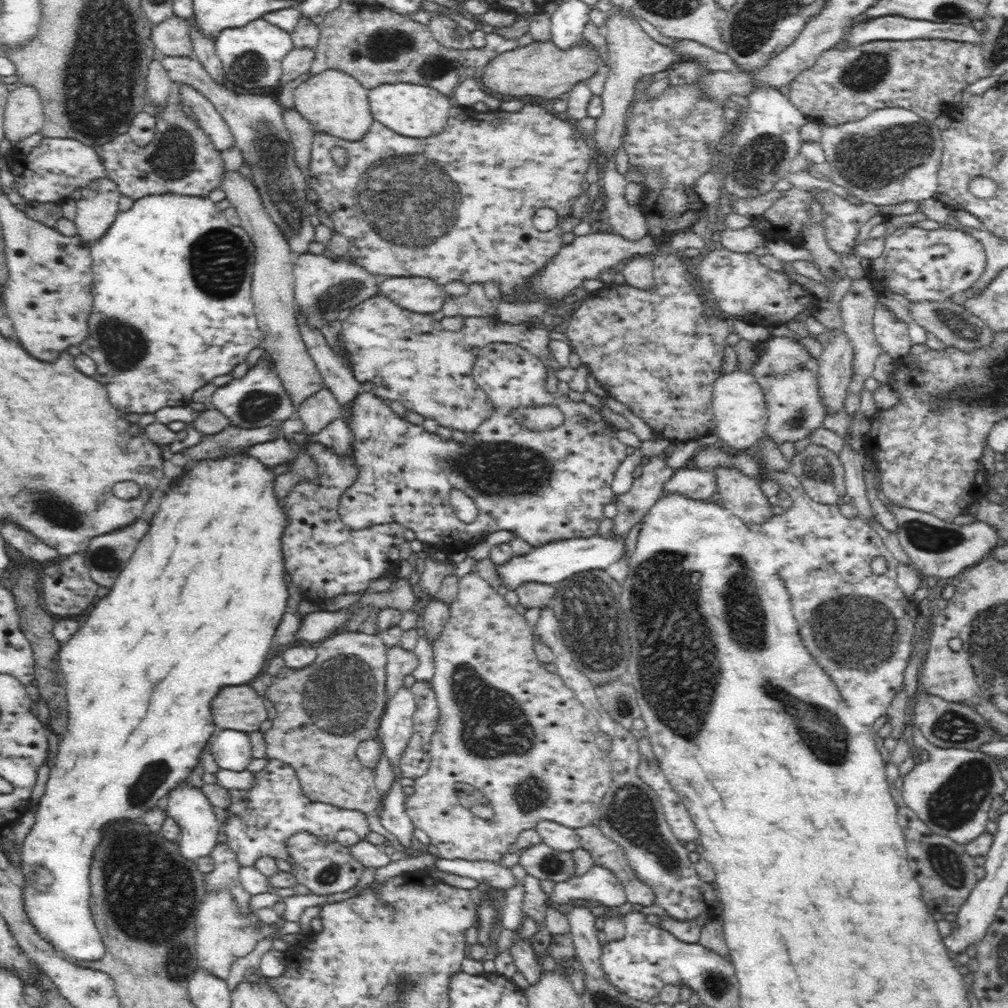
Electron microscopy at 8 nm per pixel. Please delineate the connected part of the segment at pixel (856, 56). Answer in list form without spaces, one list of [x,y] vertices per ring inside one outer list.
[[[914,39],[914,40],[875,40],[872,42],[865,42],[860,46],[850,46],[848,49],[832,48],[825,50],[824,53],[820,53],[816,58],[816,62],[806,70],[803,70],[802,74],[798,74],[793,81],[790,81],[788,86],[790,88],[789,100],[793,103],[794,107],[808,117],[810,120],[819,123],[820,125],[827,126],[839,126],[845,123],[860,121],[868,114],[872,114],[874,110],[880,110],[887,107],[898,109],[905,109],[913,111],[918,114],[922,119],[934,120],[937,114],[940,114],[941,110],[952,104],[952,99],[960,90],[965,90],[973,82],[990,76],[994,71],[990,67],[986,66],[985,58],[982,54],[981,46],[976,46],[970,42],[958,42],[946,39]]]

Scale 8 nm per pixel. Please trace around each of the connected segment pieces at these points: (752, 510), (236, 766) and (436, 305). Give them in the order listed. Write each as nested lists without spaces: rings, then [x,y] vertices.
[[[734,466],[712,469],[720,504],[745,523],[762,524],[772,518],[772,505],[757,479],[746,476]]]
[[[222,730],[209,740],[209,751],[219,768],[242,772],[252,760],[252,745],[248,733],[236,730]]]
[[[385,277],[378,282],[378,293],[403,309],[431,314],[444,306],[446,293],[436,281],[424,277]]]

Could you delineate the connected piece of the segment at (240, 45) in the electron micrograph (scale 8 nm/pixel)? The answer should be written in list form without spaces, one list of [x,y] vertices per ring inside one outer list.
[[[263,18],[250,21],[240,28],[221,30],[214,39],[216,54],[226,78],[242,88],[270,88],[279,84],[282,61],[294,49],[290,33]]]

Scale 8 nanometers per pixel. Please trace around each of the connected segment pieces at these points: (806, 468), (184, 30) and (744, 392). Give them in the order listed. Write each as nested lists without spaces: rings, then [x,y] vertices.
[[[810,444],[801,453],[795,453],[790,471],[814,502],[837,504],[847,494],[842,462],[826,446]]]
[[[174,15],[152,24],[151,39],[164,56],[194,57],[189,26],[182,17]]]
[[[736,370],[718,378],[713,386],[711,408],[715,416],[713,434],[724,440],[730,449],[750,448],[764,435],[767,406],[762,388],[752,373]]]

